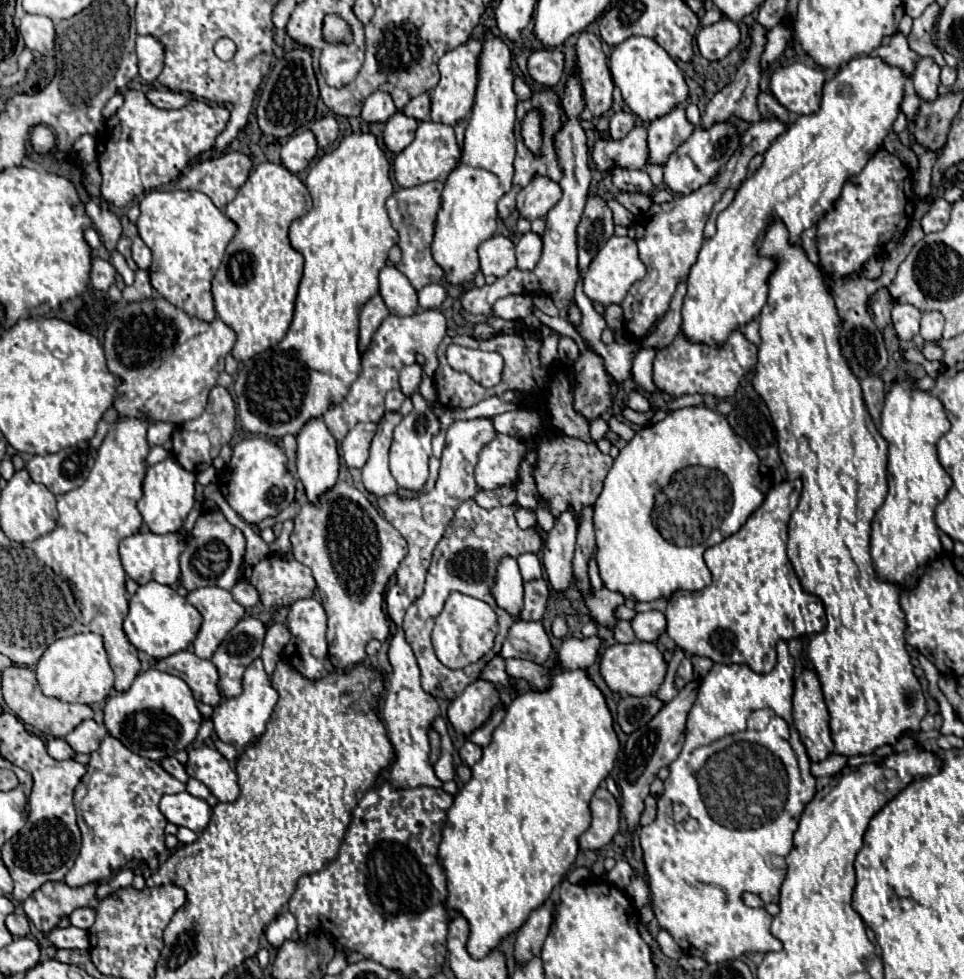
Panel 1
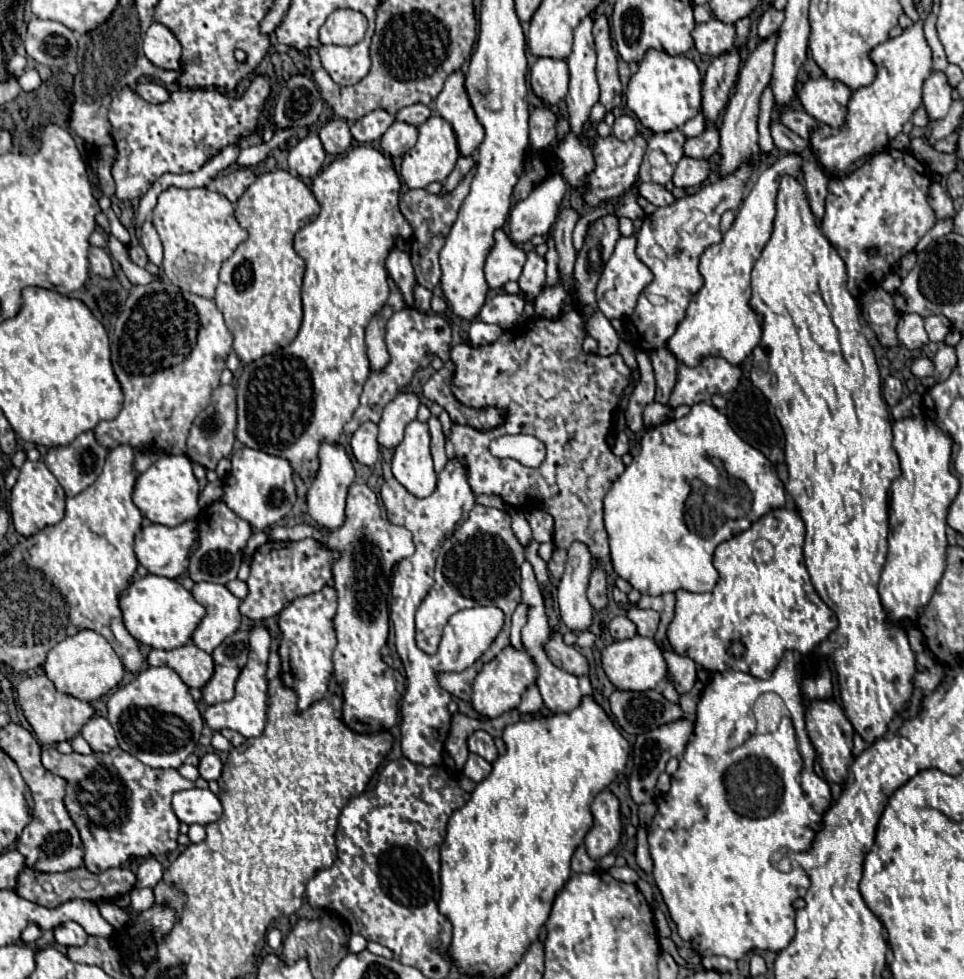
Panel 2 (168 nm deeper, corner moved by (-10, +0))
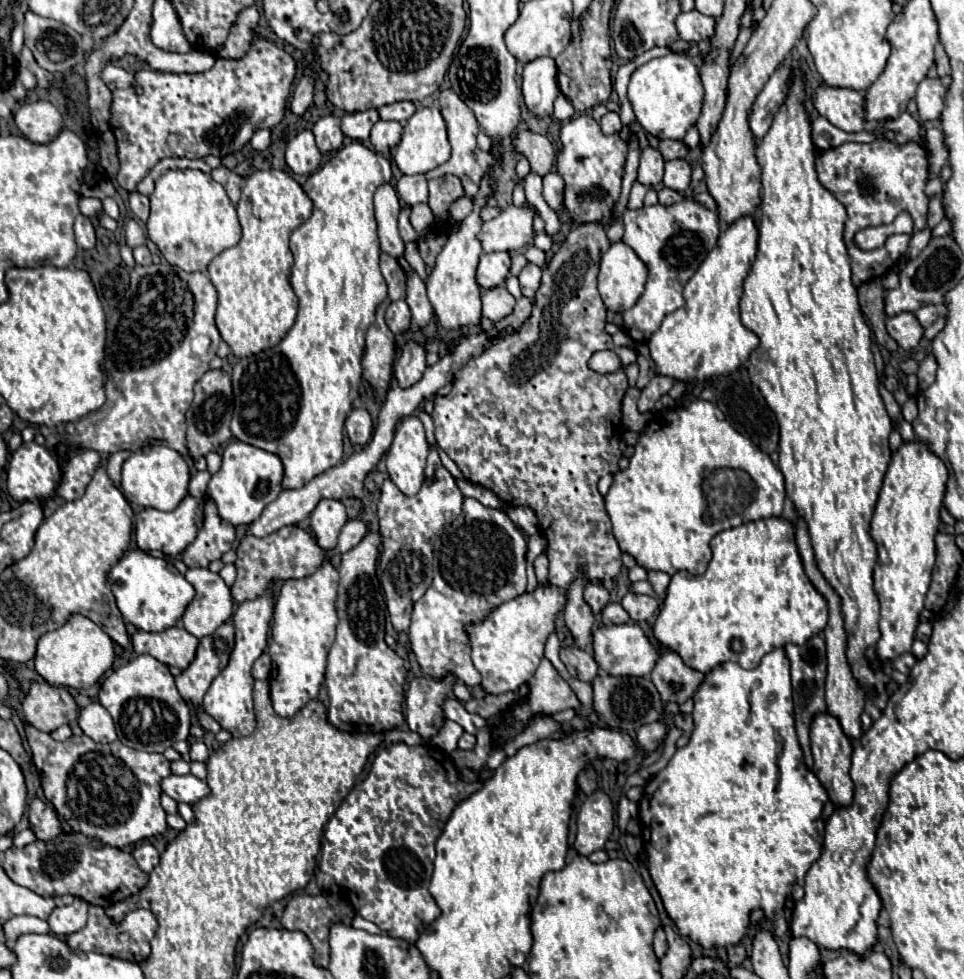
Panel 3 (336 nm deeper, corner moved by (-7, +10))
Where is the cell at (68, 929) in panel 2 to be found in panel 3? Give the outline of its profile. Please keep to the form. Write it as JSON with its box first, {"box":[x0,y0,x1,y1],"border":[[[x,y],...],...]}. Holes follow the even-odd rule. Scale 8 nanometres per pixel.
{"box":[47,898,89,936],"border":[[[75,898],[73,904],[69,904],[69,906],[55,908],[51,912],[51,916],[47,918],[51,932],[57,936],[69,936],[73,932],[79,932],[81,928],[85,928],[87,908],[89,908],[89,904],[83,898]]]}

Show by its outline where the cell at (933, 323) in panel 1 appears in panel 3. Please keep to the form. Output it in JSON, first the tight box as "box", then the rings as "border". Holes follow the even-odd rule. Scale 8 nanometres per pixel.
{"box":[915,306,939,328],"border":[[[923,306],[923,308],[919,308],[919,310],[915,312],[915,316],[917,316],[917,320],[919,320],[919,324],[921,324],[923,328],[929,328],[929,326],[937,320],[939,310],[937,310],[937,306]]]}

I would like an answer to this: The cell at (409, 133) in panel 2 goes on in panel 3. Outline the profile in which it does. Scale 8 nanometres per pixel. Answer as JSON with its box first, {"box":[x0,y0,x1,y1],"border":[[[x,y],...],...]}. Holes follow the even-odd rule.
{"box":[371,120,403,156],"border":[[[379,120],[371,130],[371,144],[383,156],[389,156],[389,150],[395,148],[401,140],[403,126],[395,120]]]}

